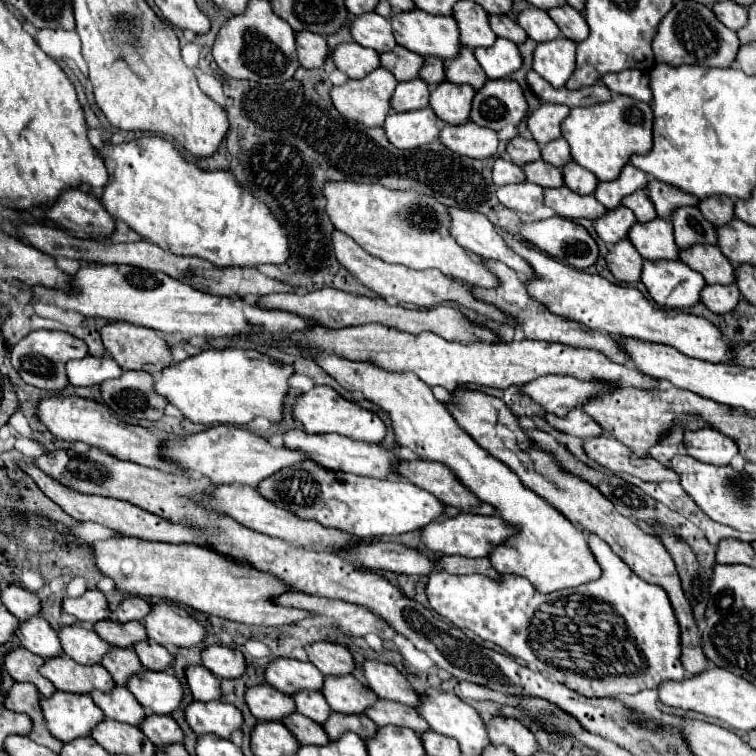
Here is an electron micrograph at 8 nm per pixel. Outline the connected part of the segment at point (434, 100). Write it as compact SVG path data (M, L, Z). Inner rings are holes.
M441 82L431 90L429 106L447 124L463 124L469 120L469 108L475 90L467 84Z

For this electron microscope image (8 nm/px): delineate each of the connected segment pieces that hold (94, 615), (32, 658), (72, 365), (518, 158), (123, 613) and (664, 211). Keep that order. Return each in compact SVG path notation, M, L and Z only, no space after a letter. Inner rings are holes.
M87 590L79 598L65 596L63 598L63 612L71 614L79 622L87 622L87 624L95 624L95 622L111 616L111 608L99 590Z
M15 648L15 650L7 652L7 656L5 656L5 670L17 682L35 684L37 690L41 692L41 696L51 696L51 692L55 692L55 686L39 674L39 668L43 662L45 662L43 658L27 652L25 648Z
M85 356L81 360L67 362L67 376L73 386L91 386L91 384L103 384L105 380L119 378L123 374L121 366L111 358L95 358Z
M515 136L515 138L507 144L507 154L509 154L509 158L511 158L515 164L519 164L519 166L523 166L523 164L527 164L527 162L535 162L535 160L541 158L541 156L539 156L539 146L537 146L537 142L535 142L535 140L527 140L527 138L523 138L523 136Z
M129 596L123 598L123 602L113 608L113 618L117 622L127 622L127 620L143 620L143 616L147 616L149 612L149 604L139 598L139 596Z
M655 178L647 182L645 190L647 190L647 196L651 198L659 218L669 218L675 208L697 206L697 202L699 202L695 196L691 196L671 184L663 184L661 180L655 180Z

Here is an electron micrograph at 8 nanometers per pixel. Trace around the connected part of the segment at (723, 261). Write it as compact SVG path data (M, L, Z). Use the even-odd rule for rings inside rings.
M693 244L685 250L679 250L679 260L703 274L707 284L729 284L733 282L735 268L733 264L719 252L717 246L711 244Z

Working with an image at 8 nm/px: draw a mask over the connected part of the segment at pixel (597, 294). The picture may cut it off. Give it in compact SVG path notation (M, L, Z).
M501 234L501 236L539 274L539 278L527 280L527 290L531 290L531 296L537 296L537 300L543 302L553 314L583 322L587 328L601 330L611 336L665 344L665 346L677 348L679 352L683 352L691 358L705 360L711 364L733 364L733 360L735 360L733 346L723 338L723 332L719 330L719 326L715 326L707 318L695 316L695 314L689 314L683 310L667 310L667 308L653 306L641 294L641 290L631 284L629 284L629 288L617 286L617 284L601 278L599 274L587 274L587 272L571 268L539 250L533 250L531 246L525 246L521 240L513 238L511 234Z

